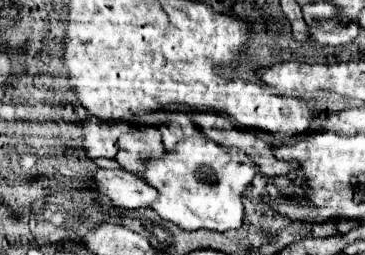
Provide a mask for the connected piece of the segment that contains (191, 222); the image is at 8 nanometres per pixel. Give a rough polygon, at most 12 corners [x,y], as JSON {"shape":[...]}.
{"shape":[[193,137],[149,159],[153,209],[183,229],[239,229],[259,167]]}

